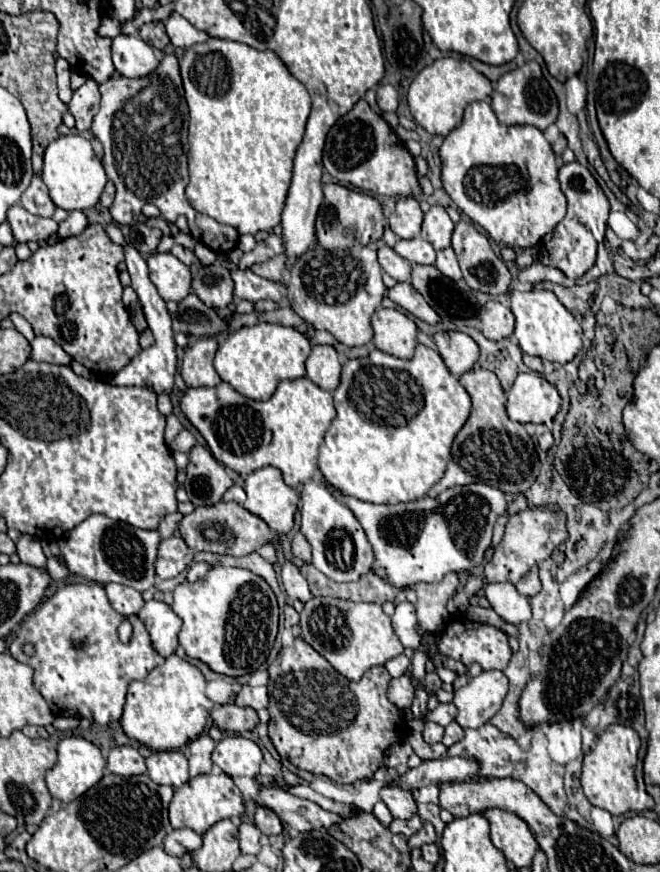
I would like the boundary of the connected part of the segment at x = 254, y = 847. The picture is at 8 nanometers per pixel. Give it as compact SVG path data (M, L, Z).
M241 823L239 825L239 841L241 841L241 853L245 855L257 855L267 843L267 837L253 825L253 823Z

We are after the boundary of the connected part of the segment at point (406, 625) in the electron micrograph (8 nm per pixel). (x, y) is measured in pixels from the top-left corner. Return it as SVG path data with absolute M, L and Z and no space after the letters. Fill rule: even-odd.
M401 603L395 607L395 613L391 615L391 625L403 647L419 647L421 637L417 633L417 624L416 610L412 603Z

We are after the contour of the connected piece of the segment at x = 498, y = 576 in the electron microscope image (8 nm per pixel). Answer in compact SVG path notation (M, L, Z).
M527 507L515 515L509 515L501 543L495 547L491 561L485 563L487 583L517 583L537 563L545 561L555 547L559 547L567 533L567 515L559 507Z

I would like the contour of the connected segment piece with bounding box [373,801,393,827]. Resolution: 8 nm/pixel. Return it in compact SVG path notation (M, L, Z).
M379 801L377 805L375 805L375 809L373 809L373 815L387 827L391 821L393 821L393 817L391 817L391 813L389 813L389 809L387 809L387 805L383 803L383 801Z

